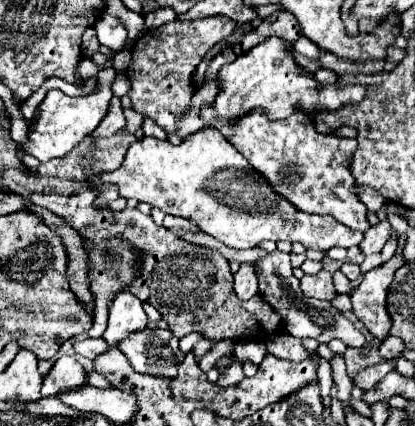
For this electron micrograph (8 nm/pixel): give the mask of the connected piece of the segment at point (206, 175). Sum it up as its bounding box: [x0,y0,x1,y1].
[88,126,364,252]

